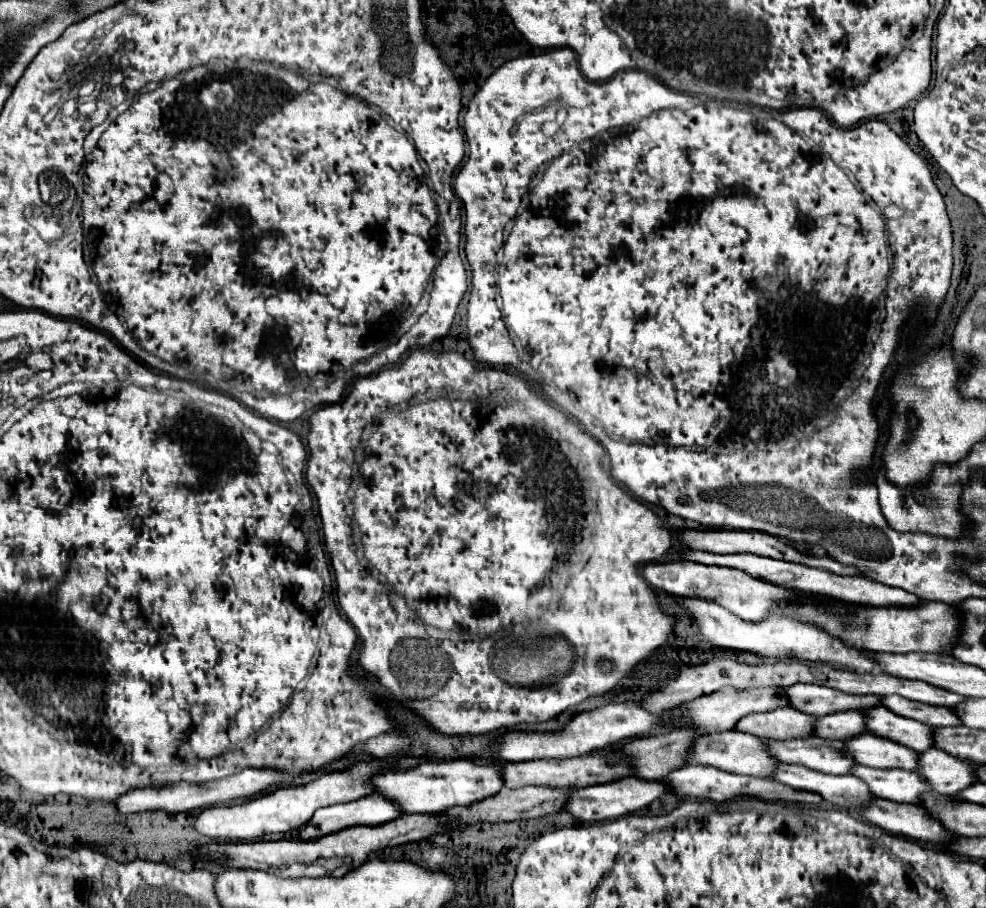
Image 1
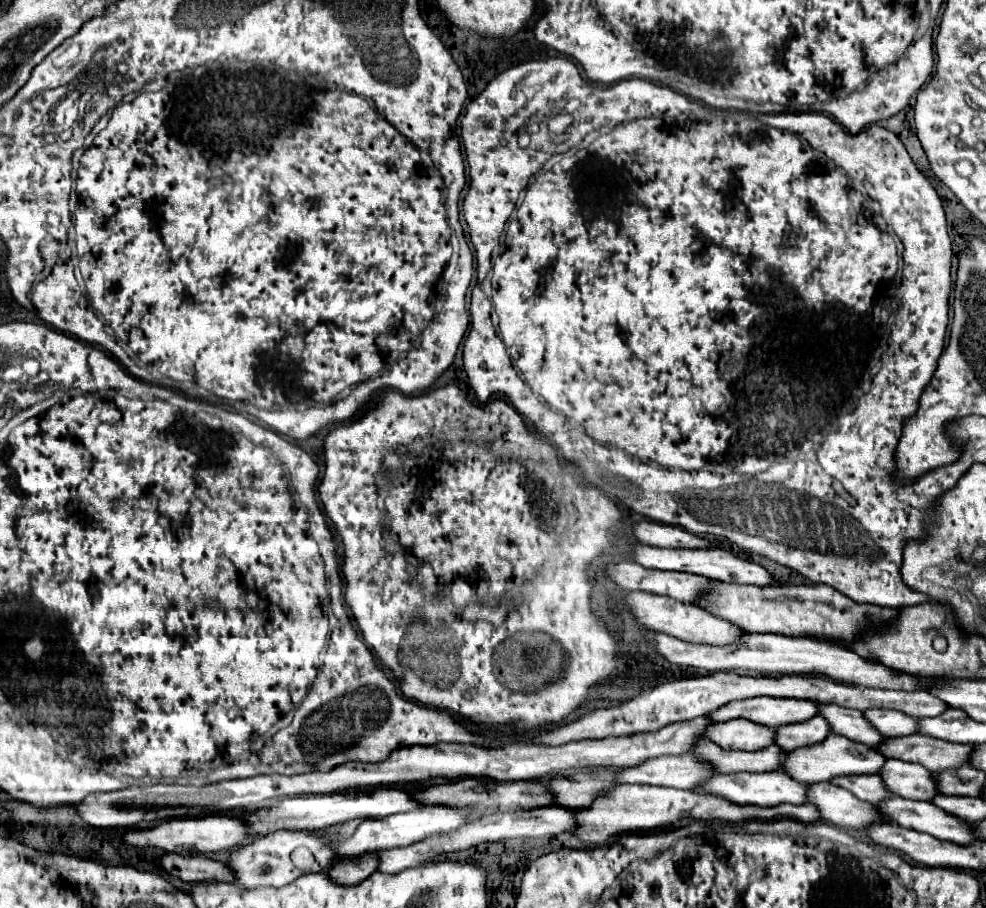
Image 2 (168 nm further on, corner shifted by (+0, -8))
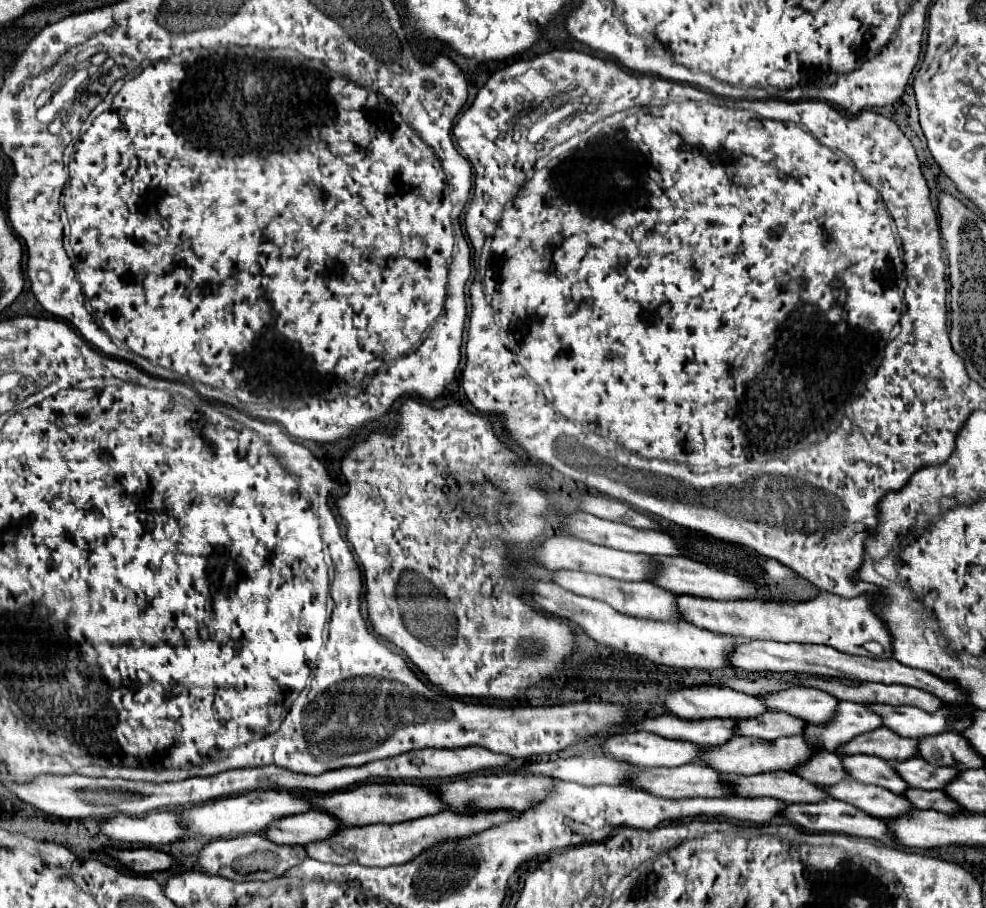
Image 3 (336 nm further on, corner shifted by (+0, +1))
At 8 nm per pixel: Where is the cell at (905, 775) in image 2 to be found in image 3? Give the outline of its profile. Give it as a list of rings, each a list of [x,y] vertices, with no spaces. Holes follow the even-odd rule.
[[[848,755],[842,759],[846,771],[860,783],[884,787],[896,795],[902,795],[908,789],[908,783],[892,771],[892,763],[888,759],[880,759],[874,755]]]

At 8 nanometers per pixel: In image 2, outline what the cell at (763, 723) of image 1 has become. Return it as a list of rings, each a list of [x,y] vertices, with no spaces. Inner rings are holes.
[[[730,720],[722,724],[710,724],[704,738],[712,740],[720,748],[728,750],[762,750],[772,744],[772,728],[760,728],[750,720]]]

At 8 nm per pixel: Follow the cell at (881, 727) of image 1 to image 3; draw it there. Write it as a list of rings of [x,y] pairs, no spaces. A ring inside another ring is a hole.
[[[794,687],[788,691],[766,695],[766,707],[770,711],[784,711],[788,715],[800,717],[812,725],[824,725],[836,717],[838,699],[820,689]]]

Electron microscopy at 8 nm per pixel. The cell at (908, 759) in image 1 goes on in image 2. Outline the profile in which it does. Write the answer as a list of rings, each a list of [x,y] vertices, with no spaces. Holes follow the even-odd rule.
[[[828,734],[818,744],[802,746],[792,752],[786,752],[786,758],[780,764],[780,770],[786,772],[796,782],[814,784],[814,782],[832,780],[836,776],[848,776],[848,774],[876,774],[880,770],[880,764],[884,764],[884,756],[880,756],[878,752],[872,752],[872,748],[852,742],[844,736]]]

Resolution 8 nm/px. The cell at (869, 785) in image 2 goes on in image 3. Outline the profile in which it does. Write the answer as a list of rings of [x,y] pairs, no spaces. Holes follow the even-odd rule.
[[[818,751],[808,763],[798,767],[796,773],[818,785],[832,785],[848,779],[848,771],[844,771],[842,759],[830,751]]]

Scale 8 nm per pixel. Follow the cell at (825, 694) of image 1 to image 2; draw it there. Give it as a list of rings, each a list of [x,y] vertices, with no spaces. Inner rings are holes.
[[[768,696],[736,700],[724,704],[718,710],[706,714],[710,722],[728,722],[734,718],[746,718],[750,722],[776,728],[780,724],[792,724],[800,720],[810,720],[816,716],[816,702],[810,700],[776,700]]]

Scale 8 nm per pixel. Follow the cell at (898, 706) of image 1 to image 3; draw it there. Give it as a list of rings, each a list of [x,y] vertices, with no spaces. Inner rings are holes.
[[[840,701],[838,715],[832,719],[832,723],[826,725],[806,725],[804,737],[816,745],[824,747],[826,751],[834,751],[840,747],[840,743],[848,743],[856,735],[868,733],[876,727],[882,727],[880,715],[872,711],[872,707],[864,703],[852,703],[852,701]]]

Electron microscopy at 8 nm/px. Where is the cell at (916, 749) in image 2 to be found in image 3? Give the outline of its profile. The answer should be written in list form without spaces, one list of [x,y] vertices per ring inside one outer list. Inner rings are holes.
[[[880,727],[870,733],[854,737],[852,741],[840,745],[838,751],[844,755],[866,753],[866,755],[884,757],[888,761],[904,761],[904,759],[916,757],[916,743],[920,743],[920,741],[918,739],[904,739],[904,737],[896,735],[894,731]]]

